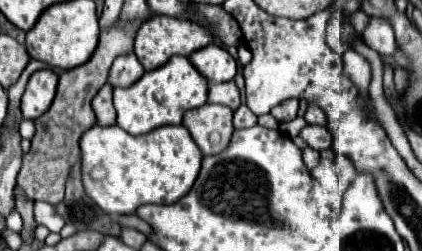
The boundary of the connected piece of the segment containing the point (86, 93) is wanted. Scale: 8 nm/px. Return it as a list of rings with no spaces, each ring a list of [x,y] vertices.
[[[114,24],[108,32],[100,32],[100,42],[98,42],[92,58],[86,64],[82,64],[78,68],[64,70],[60,74],[56,98],[54,98],[50,110],[34,120],[36,134],[32,138],[30,152],[24,156],[22,168],[18,172],[18,184],[24,188],[28,198],[44,200],[48,204],[62,202],[70,170],[74,164],[80,162],[80,144],[78,144],[80,136],[96,124],[96,114],[94,114],[90,102],[98,94],[98,90],[106,84],[114,58],[120,54],[132,52],[134,34],[136,34],[136,30],[130,30],[130,34],[126,34],[126,30],[118,30],[118,24]]]

